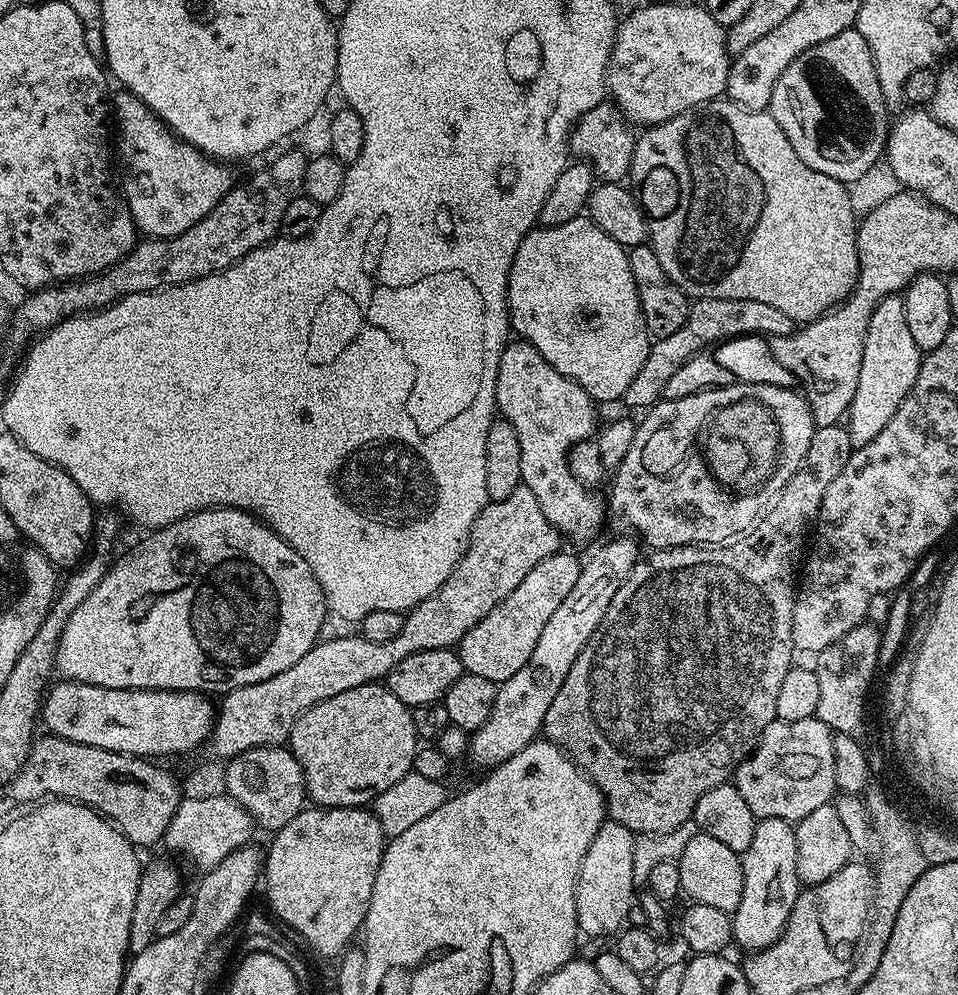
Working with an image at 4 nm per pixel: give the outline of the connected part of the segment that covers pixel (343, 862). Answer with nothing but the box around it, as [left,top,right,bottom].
[262,806,386,957]

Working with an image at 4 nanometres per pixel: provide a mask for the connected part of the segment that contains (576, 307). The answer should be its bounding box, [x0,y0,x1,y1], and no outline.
[508,214,650,402]

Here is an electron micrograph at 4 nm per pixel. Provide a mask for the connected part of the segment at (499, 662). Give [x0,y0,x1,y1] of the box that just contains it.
[458,550,581,686]

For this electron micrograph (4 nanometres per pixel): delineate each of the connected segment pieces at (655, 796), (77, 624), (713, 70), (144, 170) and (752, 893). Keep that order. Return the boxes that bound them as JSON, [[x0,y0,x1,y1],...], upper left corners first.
[[542,424,854,835],[56,508,328,694],[607,3,730,125],[114,90,234,238],[731,818,802,950]]

